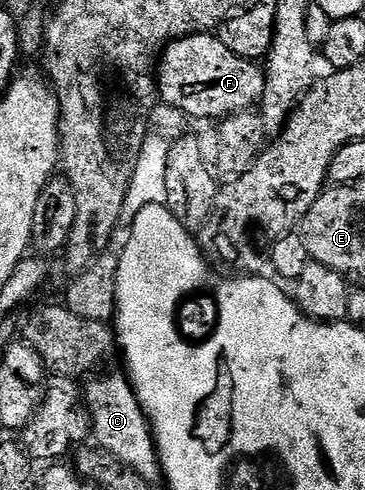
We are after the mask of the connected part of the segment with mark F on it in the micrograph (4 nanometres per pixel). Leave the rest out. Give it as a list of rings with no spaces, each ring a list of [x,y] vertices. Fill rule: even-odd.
[[[197,33],[168,42],[157,63],[155,81],[160,100],[191,119],[227,119],[242,114],[260,100],[265,89],[262,68],[237,56],[213,33]]]

